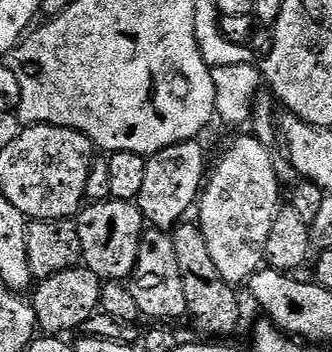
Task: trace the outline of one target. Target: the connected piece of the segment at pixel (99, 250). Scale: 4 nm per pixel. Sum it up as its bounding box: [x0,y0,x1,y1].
[79,198,146,282]

